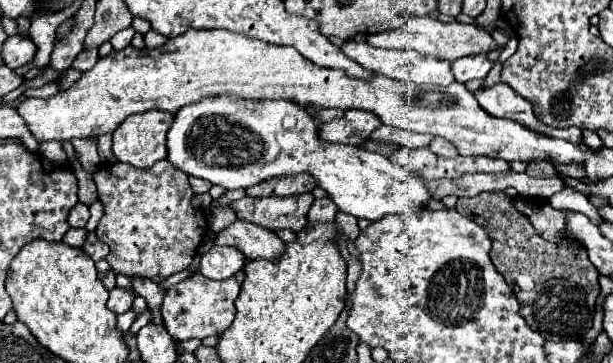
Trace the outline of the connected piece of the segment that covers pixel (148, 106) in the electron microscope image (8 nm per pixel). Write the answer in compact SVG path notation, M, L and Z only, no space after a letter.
M189 29L159 49L127 47L123 51L111 51L93 69L83 73L71 89L49 99L25 99L17 111L39 143L51 139L63 143L73 137L99 137L115 131L133 113L157 109L175 115L185 105L219 95L251 101L283 99L303 109L311 107L313 111L363 109L375 113L383 125L441 135L457 147L459 155L485 155L525 163L545 161L547 157L557 163L583 163L585 155L597 157L597 151L585 143L575 147L563 139L533 133L515 121L483 113L463 83L455 81L449 87L429 91L423 85L383 75L355 79L339 69L327 69L307 61L293 47L263 43L227 29Z

